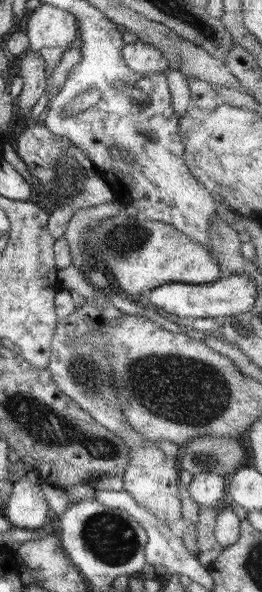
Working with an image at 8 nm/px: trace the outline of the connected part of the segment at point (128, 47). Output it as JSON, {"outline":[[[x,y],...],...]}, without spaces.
{"outline":[[[140,40],[135,43],[125,44],[121,48],[121,55],[125,63],[127,63],[127,67],[139,74],[167,73],[167,68],[175,65],[155,45],[149,45]]]}

